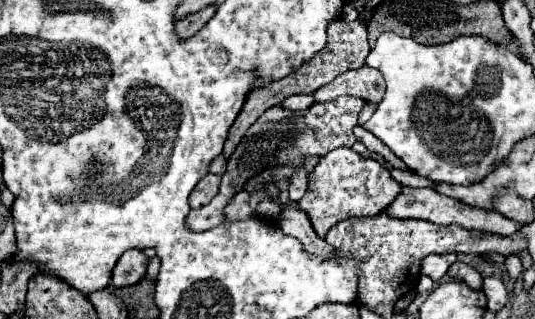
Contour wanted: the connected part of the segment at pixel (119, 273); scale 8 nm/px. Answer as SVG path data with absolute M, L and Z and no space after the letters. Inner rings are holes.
M138 249L126 251L118 259L118 263L112 271L112 285L116 289L120 289L120 287L130 287L130 285L138 283L146 275L146 267L148 267L148 257L142 251L138 251Z

